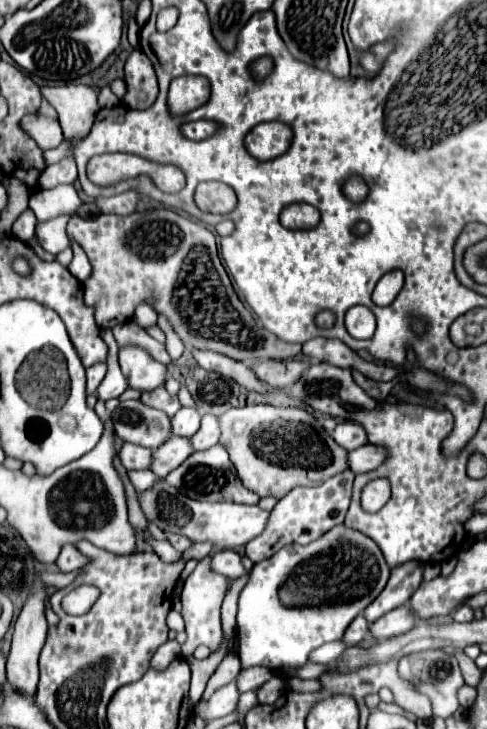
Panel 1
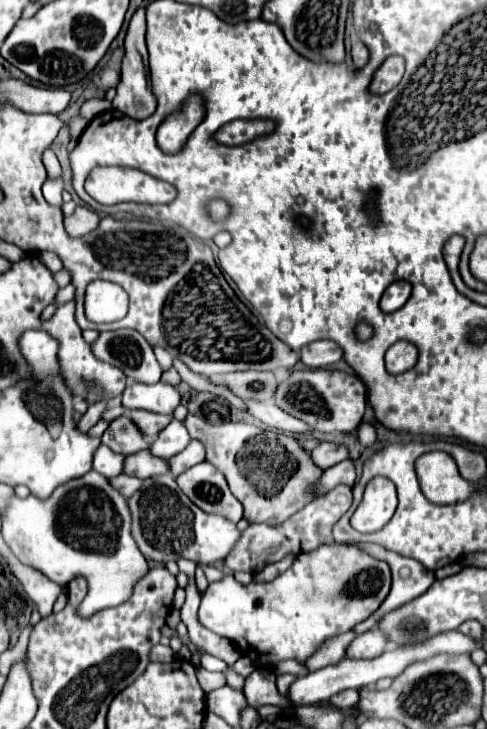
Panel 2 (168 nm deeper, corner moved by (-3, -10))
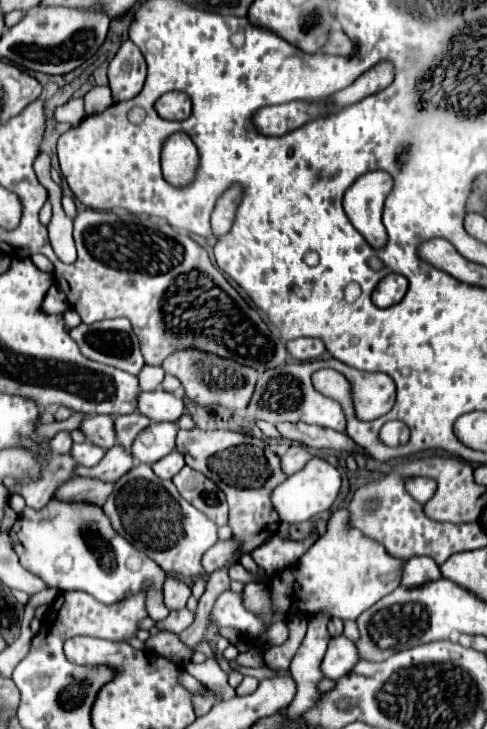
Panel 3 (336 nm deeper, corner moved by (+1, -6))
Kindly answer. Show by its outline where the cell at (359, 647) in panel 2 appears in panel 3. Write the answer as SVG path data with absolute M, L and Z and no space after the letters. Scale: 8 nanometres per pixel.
M338 636L328 642L328 652L320 668L322 668L324 678L336 682L338 678L346 676L356 662L358 662L358 652L356 652L354 642L348 640L346 636Z

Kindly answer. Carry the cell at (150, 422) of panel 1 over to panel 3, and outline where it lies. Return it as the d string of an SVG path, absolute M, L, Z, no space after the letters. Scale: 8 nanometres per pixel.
M86 416L80 424L80 430L84 432L88 442L102 446L106 450L116 444L114 420L110 416Z

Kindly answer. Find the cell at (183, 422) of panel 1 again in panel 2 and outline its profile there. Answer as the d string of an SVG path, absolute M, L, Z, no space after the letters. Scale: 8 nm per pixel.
M172 420L152 442L152 454L158 454L160 458L172 458L174 454L182 452L190 444L190 434L184 426L184 422Z

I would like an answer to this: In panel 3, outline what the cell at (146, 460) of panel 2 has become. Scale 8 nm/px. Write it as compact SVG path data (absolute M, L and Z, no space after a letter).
M112 446L100 464L86 468L86 466L78 466L74 470L74 476L84 476L84 478L96 478L102 482L116 482L122 474L126 474L126 470L130 470L134 466L134 460L130 458L130 452L122 450L122 446Z

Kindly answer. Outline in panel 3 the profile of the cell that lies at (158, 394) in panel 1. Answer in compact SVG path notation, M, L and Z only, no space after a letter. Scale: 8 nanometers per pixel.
M134 412L126 416L116 416L114 418L114 432L118 438L118 444L124 446L124 450L130 450L134 438L150 424L150 418Z

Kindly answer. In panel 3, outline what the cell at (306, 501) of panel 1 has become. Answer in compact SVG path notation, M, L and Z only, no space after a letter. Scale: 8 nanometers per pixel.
M224 540L224 542L216 542L204 556L202 556L202 568L212 574L214 570L218 570L220 566L224 566L228 560L232 560L234 552L238 550L238 544L232 540Z

